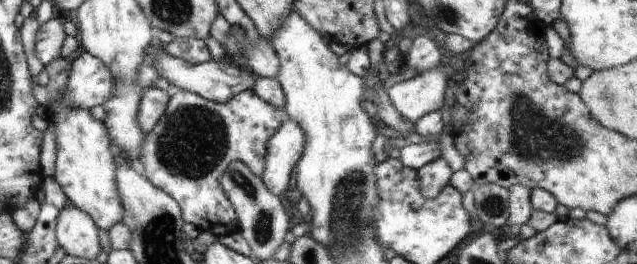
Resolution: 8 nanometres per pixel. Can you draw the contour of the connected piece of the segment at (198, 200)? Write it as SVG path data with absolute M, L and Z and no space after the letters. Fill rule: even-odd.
M253 89L239 92L224 104L205 99L189 90L180 90L170 97L167 109L146 135L136 164L151 185L168 193L179 204L185 222L193 223L215 235L229 235L239 229L238 217L222 190L221 174L232 161L239 160L245 162L261 178L265 169L268 141L287 119L286 116L284 108L262 100Z

